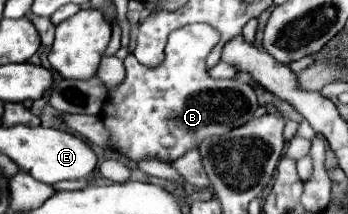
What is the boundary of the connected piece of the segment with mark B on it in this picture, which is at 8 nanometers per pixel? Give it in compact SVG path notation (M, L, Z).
M193 23L183 29L177 29L169 35L165 47L165 59L157 67L141 65L131 53L125 59L125 81L115 89L109 89L107 99L101 107L101 121L107 129L107 149L119 153L121 157L141 163L145 159L159 159L165 163L173 163L183 157L189 149L197 149L207 137L229 133L231 129L245 125L253 119L253 111L259 107L255 91L251 85L237 79L213 79L207 71L205 59L211 49L219 43L219 31L211 29L211 25Z

